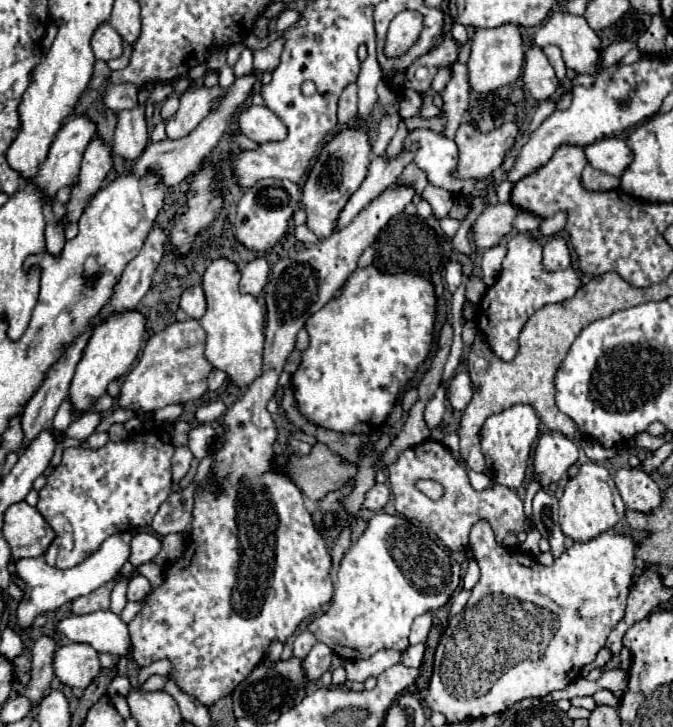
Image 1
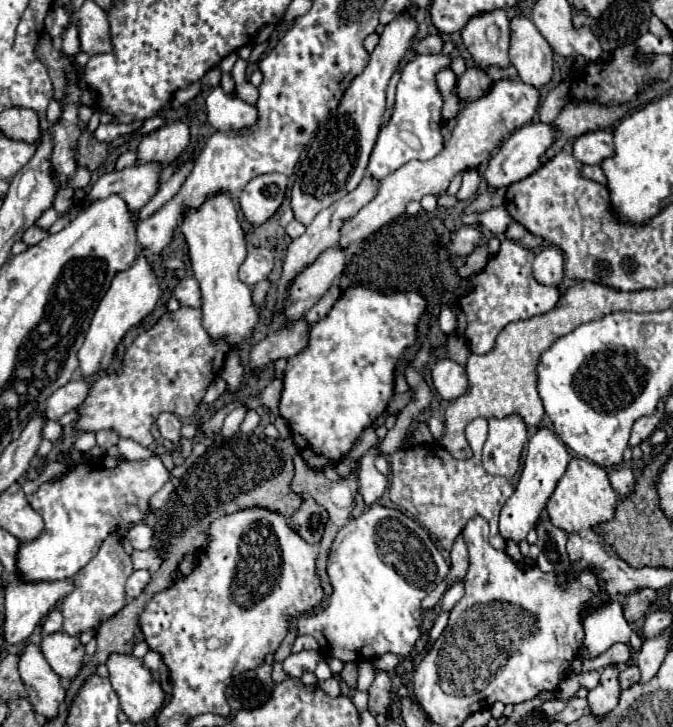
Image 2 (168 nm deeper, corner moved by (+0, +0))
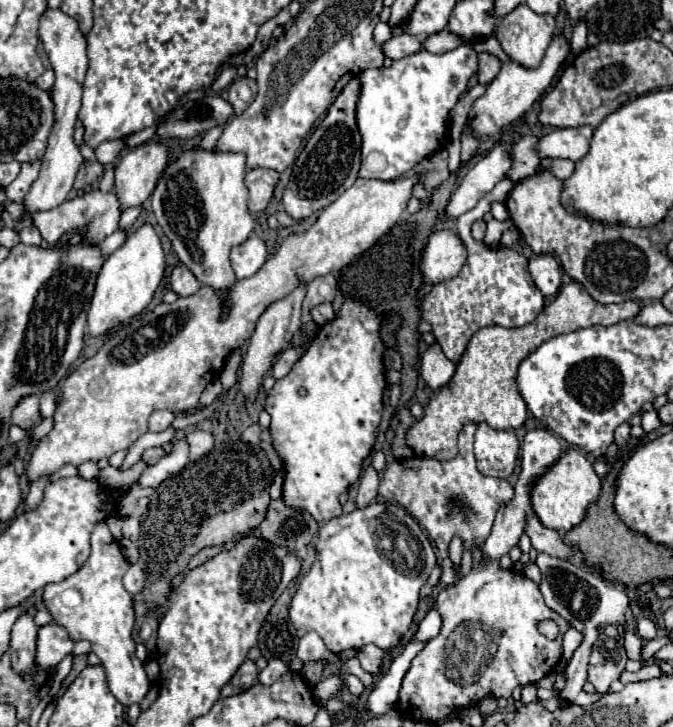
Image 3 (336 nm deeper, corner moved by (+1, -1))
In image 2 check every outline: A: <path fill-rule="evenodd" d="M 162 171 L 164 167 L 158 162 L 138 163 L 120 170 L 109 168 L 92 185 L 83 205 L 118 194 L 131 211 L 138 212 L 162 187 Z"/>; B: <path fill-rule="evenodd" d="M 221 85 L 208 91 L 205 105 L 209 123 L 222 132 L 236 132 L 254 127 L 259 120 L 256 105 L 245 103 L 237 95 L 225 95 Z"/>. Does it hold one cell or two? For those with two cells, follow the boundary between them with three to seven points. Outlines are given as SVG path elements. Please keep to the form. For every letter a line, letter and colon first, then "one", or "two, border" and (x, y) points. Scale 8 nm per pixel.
A: one
B: one

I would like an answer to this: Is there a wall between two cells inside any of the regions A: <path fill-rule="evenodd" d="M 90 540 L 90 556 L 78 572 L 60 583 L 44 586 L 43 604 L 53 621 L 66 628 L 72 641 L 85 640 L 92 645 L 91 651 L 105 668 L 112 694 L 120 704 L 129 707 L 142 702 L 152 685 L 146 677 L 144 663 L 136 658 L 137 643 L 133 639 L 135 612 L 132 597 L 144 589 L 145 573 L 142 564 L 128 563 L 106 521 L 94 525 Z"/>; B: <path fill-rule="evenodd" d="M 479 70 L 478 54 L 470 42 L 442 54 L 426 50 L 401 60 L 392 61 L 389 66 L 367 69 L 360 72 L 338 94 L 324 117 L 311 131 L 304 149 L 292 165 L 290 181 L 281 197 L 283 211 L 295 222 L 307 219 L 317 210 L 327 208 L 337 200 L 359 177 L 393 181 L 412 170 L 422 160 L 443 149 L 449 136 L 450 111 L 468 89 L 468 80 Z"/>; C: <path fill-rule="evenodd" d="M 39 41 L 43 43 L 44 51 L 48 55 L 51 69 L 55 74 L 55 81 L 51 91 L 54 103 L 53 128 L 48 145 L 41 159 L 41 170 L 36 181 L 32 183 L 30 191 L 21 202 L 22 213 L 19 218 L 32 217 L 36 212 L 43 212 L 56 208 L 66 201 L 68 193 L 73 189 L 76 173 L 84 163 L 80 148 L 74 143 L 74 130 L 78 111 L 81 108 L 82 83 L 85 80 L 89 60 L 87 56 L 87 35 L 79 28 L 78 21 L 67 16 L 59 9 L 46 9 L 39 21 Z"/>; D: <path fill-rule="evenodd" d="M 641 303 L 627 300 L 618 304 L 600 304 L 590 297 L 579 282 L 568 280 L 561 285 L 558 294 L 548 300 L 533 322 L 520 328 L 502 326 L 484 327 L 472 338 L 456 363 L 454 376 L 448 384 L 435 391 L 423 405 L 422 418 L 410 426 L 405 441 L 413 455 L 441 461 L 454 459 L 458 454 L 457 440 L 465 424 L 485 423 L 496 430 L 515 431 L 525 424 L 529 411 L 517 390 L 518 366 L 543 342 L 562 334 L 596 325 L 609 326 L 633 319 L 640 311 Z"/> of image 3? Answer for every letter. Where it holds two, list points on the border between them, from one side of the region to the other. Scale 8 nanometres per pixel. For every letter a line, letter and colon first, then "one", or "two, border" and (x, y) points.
A: two, border (131, 564), (123, 574), (121, 583), (133, 595)
B: two, border (357, 77), (359, 91), (356, 102), (355, 124), (361, 139), (359, 148), (359, 176)
C: one
D: one

